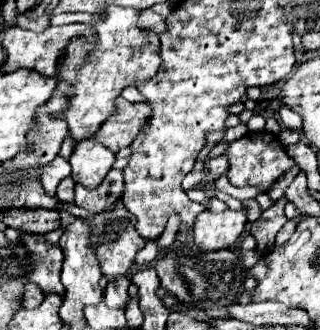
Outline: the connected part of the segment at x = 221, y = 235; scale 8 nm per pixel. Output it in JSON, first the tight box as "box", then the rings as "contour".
{"box":[195,209,247,250],"contour":[[[205,209],[195,220],[195,244],[201,250],[219,250],[229,248],[237,242],[247,222],[247,210],[231,210],[213,212]]]}

